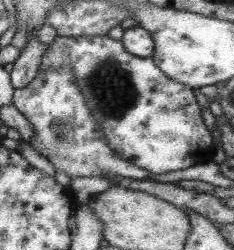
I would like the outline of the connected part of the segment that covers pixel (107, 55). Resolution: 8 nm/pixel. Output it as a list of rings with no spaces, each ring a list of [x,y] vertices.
[[[56,35],[41,55],[35,77],[47,69],[71,72],[108,146],[135,167],[161,175],[210,161],[215,146],[203,124],[193,89],[168,79],[150,57],[141,59],[127,53],[121,40],[106,35]]]

